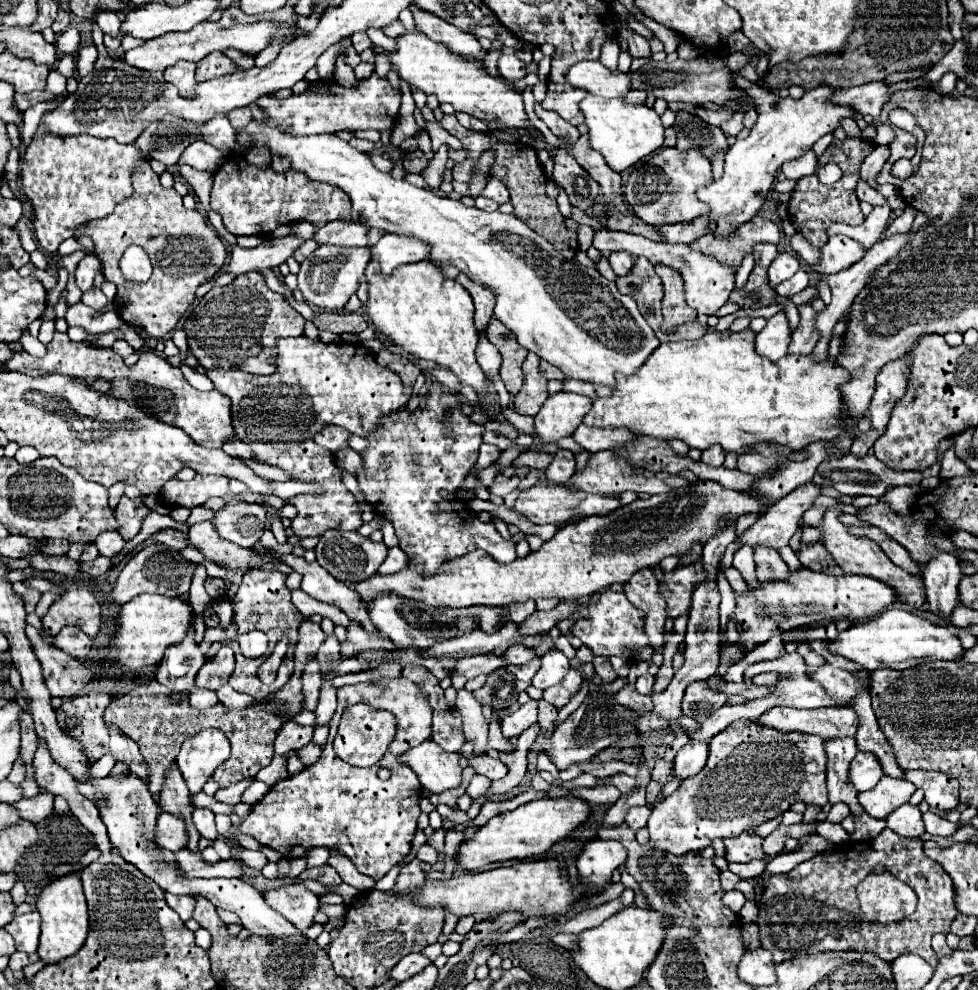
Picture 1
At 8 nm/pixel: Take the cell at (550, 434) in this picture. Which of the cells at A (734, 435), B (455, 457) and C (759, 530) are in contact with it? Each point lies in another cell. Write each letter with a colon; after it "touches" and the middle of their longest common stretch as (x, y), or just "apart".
A: touches (588, 411)
B: apart
C: apart

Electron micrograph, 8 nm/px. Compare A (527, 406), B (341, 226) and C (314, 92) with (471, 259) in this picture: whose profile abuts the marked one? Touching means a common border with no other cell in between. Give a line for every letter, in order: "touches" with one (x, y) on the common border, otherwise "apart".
A: touches (535, 353)
B: touches (358, 222)
C: touches (298, 134)

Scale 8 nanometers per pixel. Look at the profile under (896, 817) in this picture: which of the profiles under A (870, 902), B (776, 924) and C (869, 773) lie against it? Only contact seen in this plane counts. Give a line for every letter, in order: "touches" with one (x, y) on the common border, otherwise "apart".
A: apart
B: touches (899, 833)
C: apart

